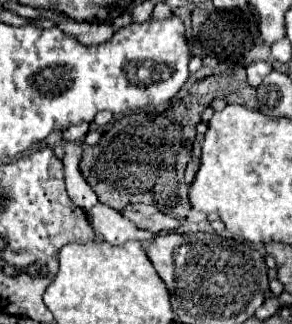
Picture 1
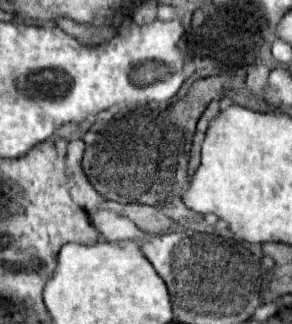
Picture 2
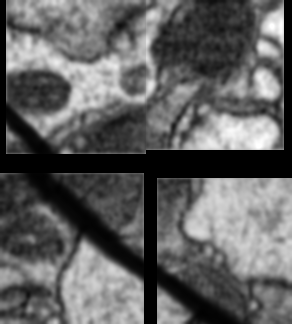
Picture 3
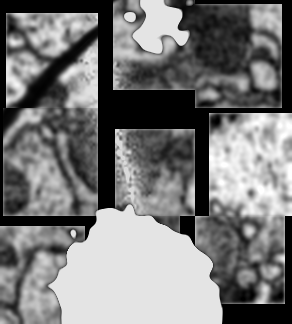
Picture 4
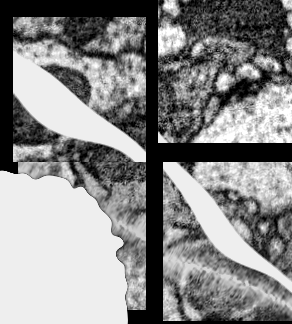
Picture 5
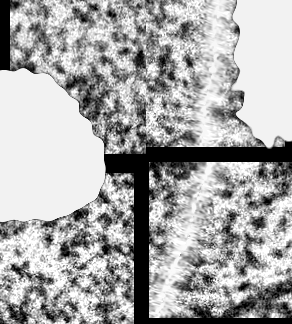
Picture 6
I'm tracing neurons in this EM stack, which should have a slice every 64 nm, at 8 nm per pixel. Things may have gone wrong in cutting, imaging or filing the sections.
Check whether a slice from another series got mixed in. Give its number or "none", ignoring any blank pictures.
6

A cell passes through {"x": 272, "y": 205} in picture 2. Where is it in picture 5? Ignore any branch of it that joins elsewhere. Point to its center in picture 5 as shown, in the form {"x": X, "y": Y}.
{"x": 270, "y": 133}

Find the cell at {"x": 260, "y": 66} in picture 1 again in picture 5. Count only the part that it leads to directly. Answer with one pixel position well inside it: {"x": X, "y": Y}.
{"x": 270, "y": 64}

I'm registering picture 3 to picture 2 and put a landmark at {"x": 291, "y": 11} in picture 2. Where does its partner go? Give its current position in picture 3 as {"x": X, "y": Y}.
{"x": 275, "y": 6}

